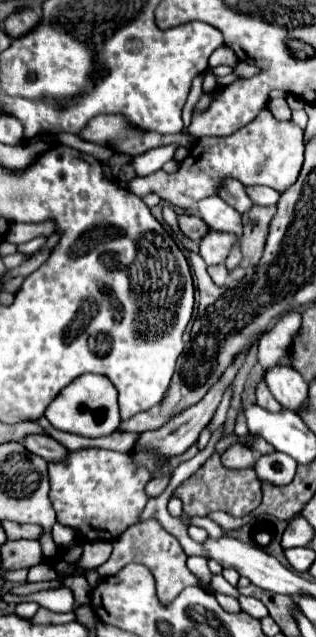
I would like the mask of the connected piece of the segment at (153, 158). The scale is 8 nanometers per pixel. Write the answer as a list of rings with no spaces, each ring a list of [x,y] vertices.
[[[171,144],[171,146],[161,146],[161,148],[153,148],[141,156],[135,156],[131,166],[135,168],[135,174],[137,176],[147,176],[147,174],[153,174],[157,170],[161,170],[161,166],[169,160],[173,160],[175,156],[175,150],[177,150],[177,144]]]

